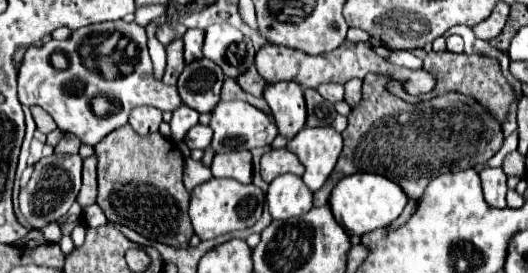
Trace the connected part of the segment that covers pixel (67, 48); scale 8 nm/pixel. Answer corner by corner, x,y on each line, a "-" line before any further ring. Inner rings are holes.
126,21
88,25
72,31
66,41
52,39
40,47
30,47
18,73
18,99
26,107
42,107
56,121
60,131
74,133
84,145
92,147
114,129
126,125
134,107
152,105
160,111
176,111
182,105
174,85
164,85
154,79
146,31
-
54,55
62,55
66,67
56,67
52,61
-
94,97
106,97
110,101
112,107
106,109
106,115
100,117
92,111

